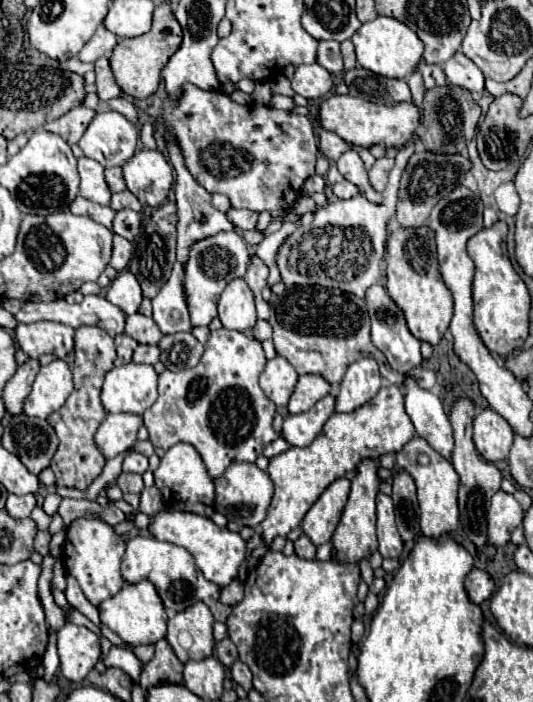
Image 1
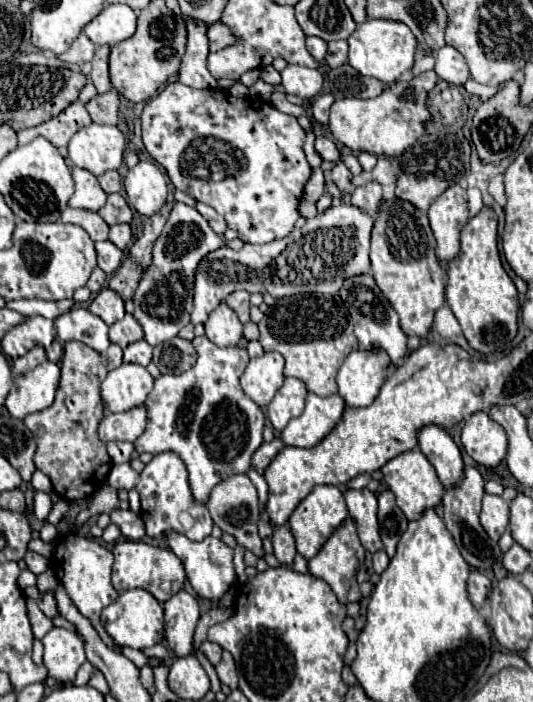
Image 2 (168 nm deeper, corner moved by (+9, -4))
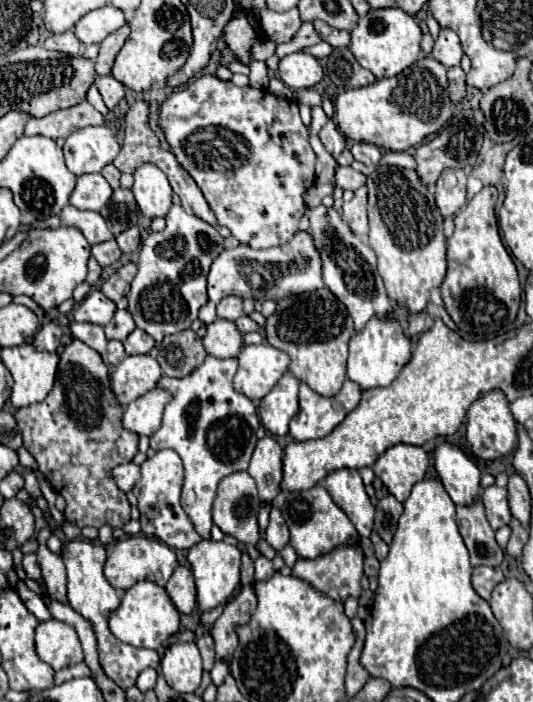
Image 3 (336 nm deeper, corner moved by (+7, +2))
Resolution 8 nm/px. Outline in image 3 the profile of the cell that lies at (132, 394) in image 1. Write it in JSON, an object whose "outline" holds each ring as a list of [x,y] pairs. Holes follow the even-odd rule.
{"outline":[[[150,354],[126,356],[112,372],[112,390],[122,406],[150,392],[162,378],[162,368]]]}

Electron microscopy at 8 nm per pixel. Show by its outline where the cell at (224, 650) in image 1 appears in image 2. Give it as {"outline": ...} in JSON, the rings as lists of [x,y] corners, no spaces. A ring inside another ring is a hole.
{"outline":[[[204,642],[200,650],[206,654],[206,658],[210,660],[212,666],[216,666],[222,660],[222,648],[218,644],[214,644],[214,642]]]}

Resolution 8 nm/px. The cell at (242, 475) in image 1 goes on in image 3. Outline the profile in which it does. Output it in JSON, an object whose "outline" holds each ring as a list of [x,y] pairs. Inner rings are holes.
{"outline":[[[234,472],[230,476],[226,476],[220,486],[218,486],[218,496],[214,500],[214,510],[212,510],[212,520],[214,524],[224,532],[234,536],[236,540],[240,540],[244,546],[256,546],[256,542],[260,540],[258,534],[258,510],[260,510],[260,502],[258,502],[258,492],[256,492],[256,484],[250,478],[248,472]]]}

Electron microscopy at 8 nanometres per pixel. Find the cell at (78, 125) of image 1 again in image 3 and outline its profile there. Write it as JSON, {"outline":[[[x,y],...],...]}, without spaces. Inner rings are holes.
{"outline":[[[82,102],[72,108],[52,112],[44,118],[32,118],[26,124],[26,134],[28,136],[40,134],[58,140],[58,138],[68,138],[76,128],[100,126],[100,124],[104,124],[104,116],[90,102]]]}

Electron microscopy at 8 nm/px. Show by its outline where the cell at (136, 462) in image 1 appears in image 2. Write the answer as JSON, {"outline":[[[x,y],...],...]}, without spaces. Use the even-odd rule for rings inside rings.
{"outline":[[[114,464],[110,474],[108,474],[108,484],[112,488],[134,488],[138,482],[138,472],[130,464]]]}

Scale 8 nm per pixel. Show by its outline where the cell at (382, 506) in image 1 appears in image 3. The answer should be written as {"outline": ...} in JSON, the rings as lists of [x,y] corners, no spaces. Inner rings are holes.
{"outline":[[[342,468],[334,470],[324,478],[324,488],[332,500],[348,514],[360,536],[370,536],[374,524],[374,506],[366,496],[358,470]]]}

